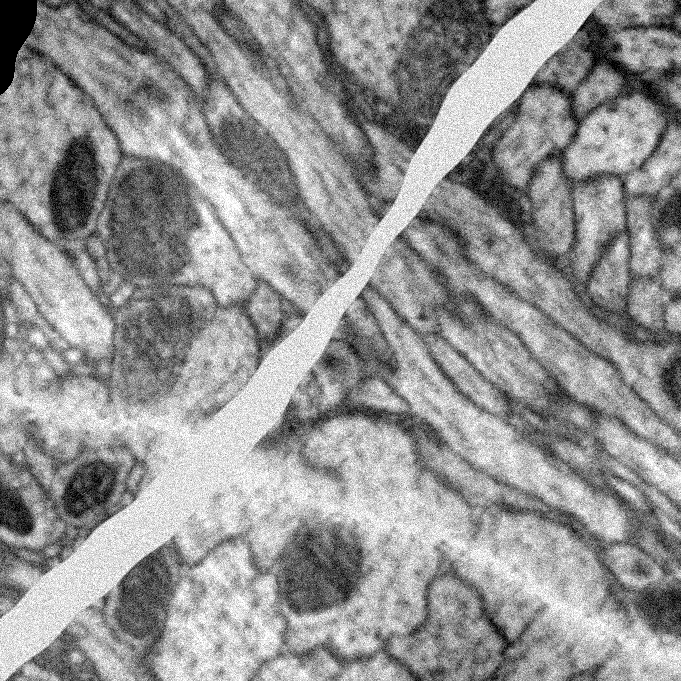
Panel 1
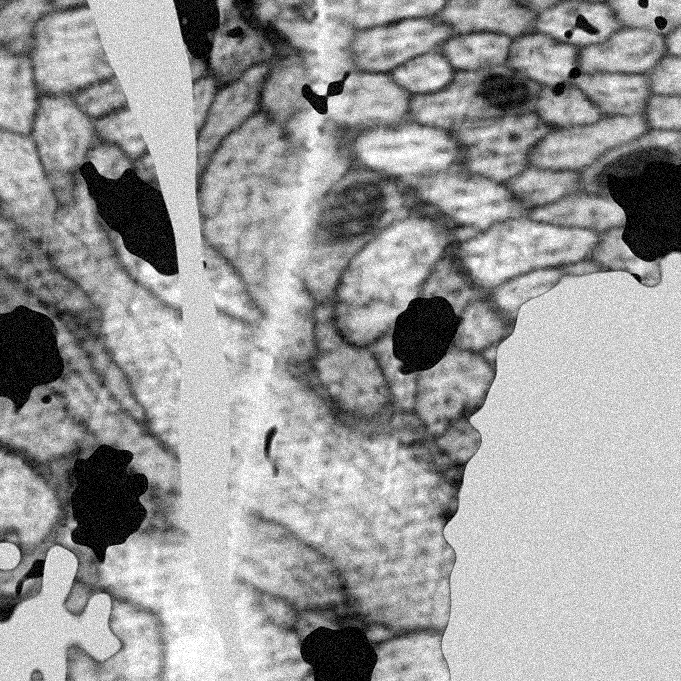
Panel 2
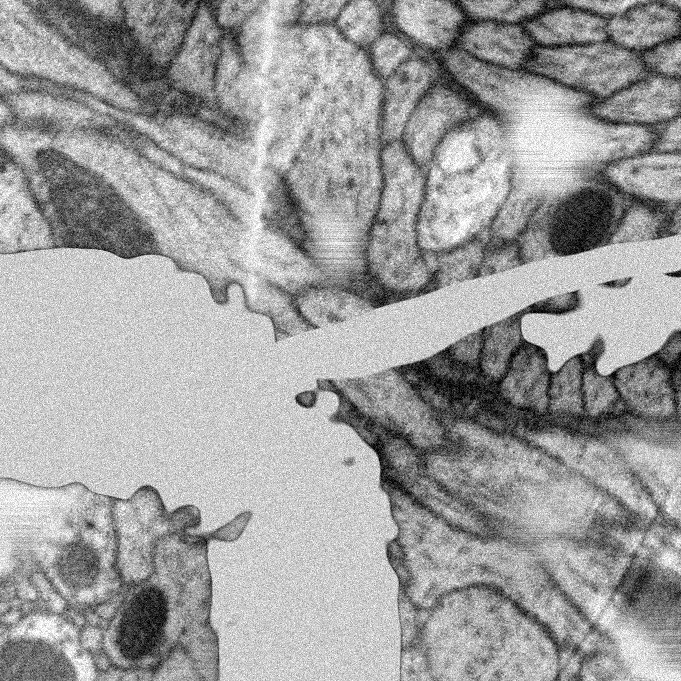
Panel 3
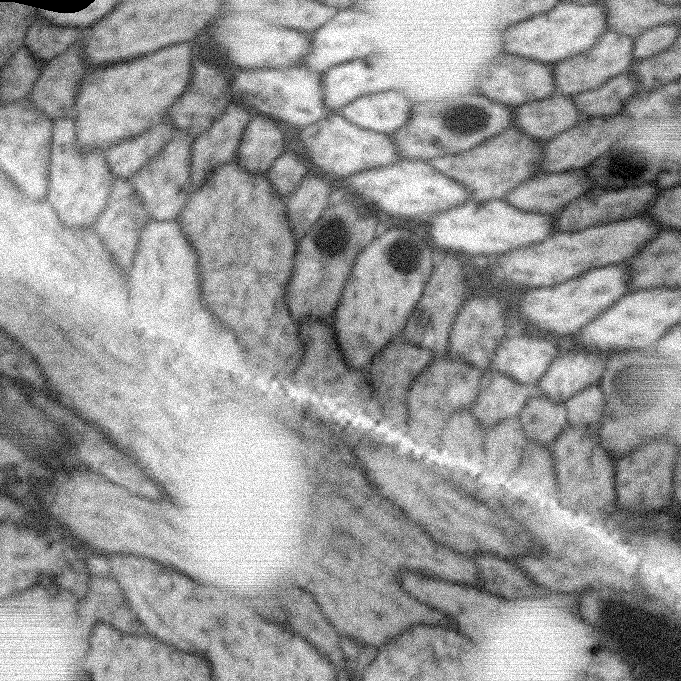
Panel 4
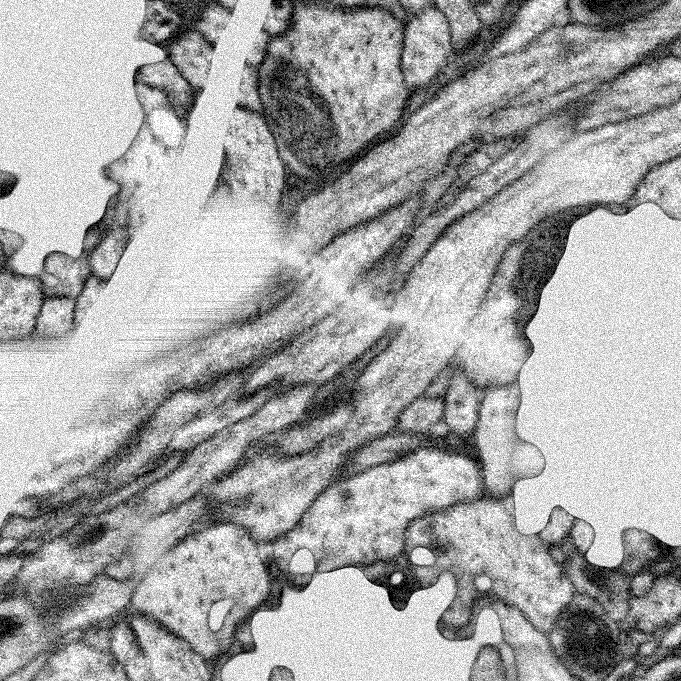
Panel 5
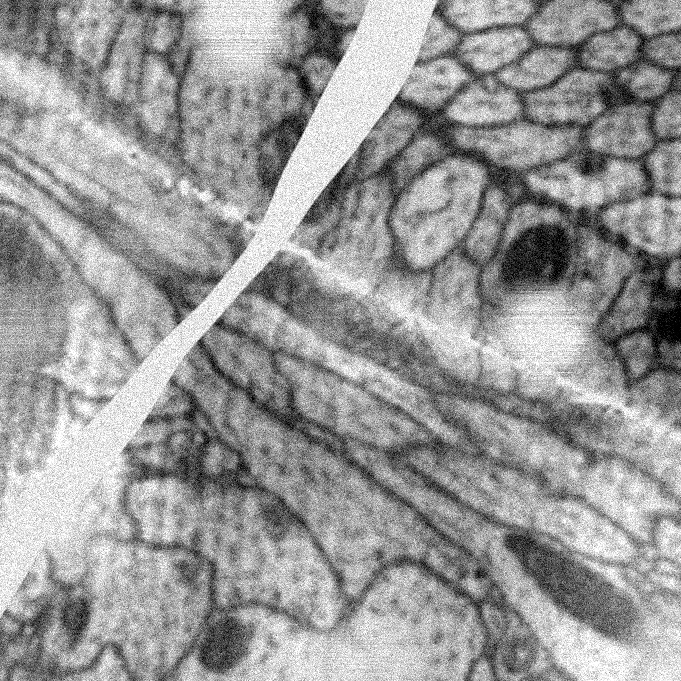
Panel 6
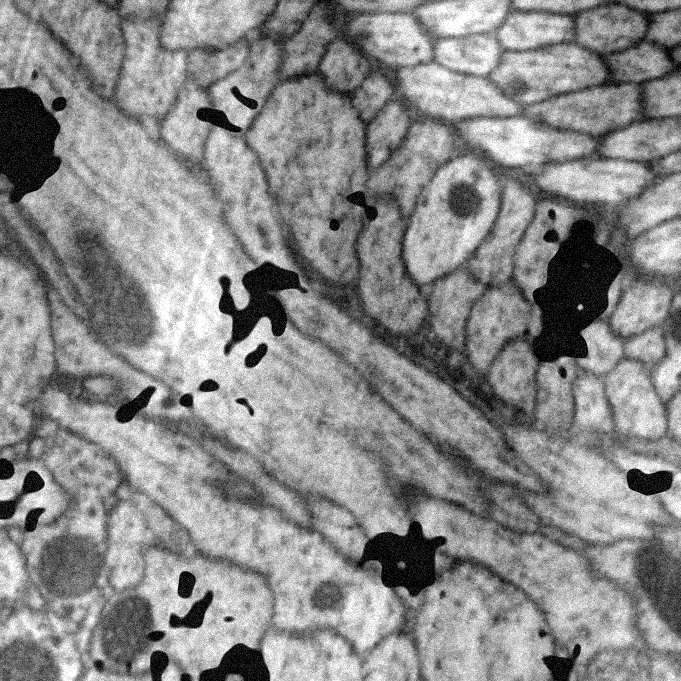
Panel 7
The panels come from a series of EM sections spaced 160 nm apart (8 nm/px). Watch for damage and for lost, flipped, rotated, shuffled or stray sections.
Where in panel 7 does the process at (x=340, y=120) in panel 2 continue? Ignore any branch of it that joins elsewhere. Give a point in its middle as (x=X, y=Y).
(x=443, y=96)

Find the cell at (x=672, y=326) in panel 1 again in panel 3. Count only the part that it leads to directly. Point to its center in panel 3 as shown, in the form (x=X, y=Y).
(x=600, y=399)

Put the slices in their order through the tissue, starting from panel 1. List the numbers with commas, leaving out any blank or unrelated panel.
1, 5, 6, 3, 7, 4, 2

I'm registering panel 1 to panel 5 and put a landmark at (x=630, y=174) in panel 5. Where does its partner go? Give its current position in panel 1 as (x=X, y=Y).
(x=109, y=114)

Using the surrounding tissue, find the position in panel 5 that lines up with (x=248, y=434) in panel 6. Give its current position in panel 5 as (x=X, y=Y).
(x=378, y=424)

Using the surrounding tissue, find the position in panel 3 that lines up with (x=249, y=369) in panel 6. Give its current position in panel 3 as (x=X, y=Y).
(x=341, y=386)

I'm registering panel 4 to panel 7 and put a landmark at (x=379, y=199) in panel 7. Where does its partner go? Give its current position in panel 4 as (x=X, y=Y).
(x=325, y=256)

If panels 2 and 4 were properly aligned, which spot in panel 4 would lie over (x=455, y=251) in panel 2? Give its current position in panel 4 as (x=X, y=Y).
(x=427, y=282)

